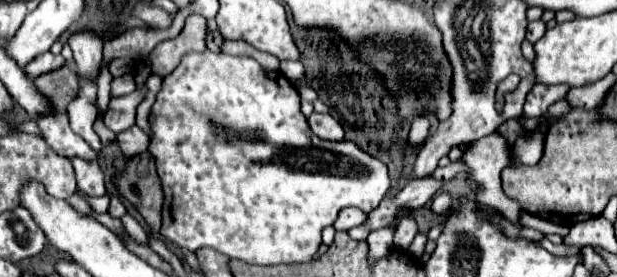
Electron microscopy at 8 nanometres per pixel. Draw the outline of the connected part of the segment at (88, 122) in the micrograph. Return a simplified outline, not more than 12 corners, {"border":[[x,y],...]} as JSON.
{"border":[[79,78],[79,93],[69,103],[71,129],[97,153],[97,83]]}

